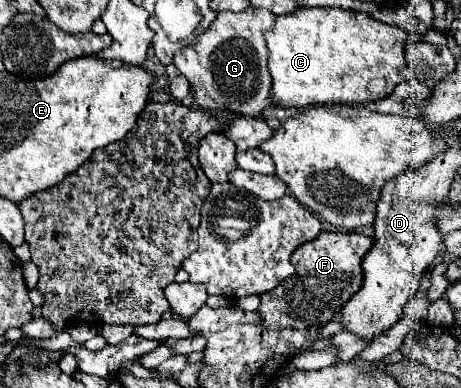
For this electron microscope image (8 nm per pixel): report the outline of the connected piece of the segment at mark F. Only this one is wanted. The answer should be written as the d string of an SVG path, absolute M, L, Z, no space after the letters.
M327 233L309 243L303 243L293 253L293 265L297 269L295 277L285 279L277 289L261 295L259 313L265 327L293 327L307 329L311 325L329 323L335 313L349 301L349 297L361 287L363 271L361 259L371 249L373 239L359 233Z

